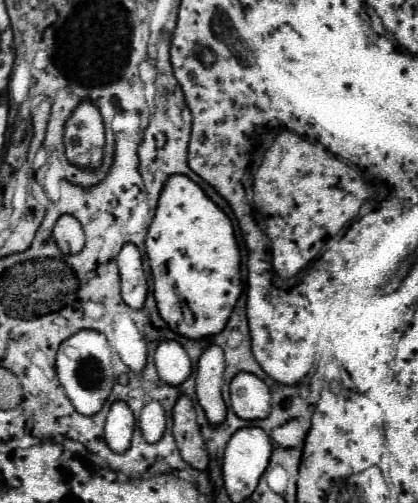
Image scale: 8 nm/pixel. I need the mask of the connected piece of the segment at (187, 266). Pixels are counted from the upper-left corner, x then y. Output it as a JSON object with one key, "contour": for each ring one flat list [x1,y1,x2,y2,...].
{"contour":[[170,175,170,179,164,183,154,221,146,235,146,255,152,269,158,311,170,329,188,339,202,339,220,333,242,293,240,251,228,215,216,203,212,203,202,187,190,177]]}

